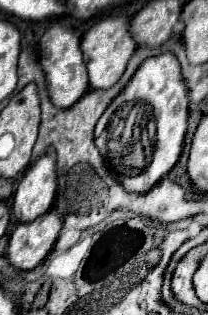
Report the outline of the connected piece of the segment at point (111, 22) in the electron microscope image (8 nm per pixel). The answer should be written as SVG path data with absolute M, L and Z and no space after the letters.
M105 16L101 18L95 26L89 28L89 32L81 40L81 50L83 50L83 60L89 72L89 86L93 90L109 90L119 76L123 76L125 66L135 52L137 44L129 34L129 20L123 16Z

